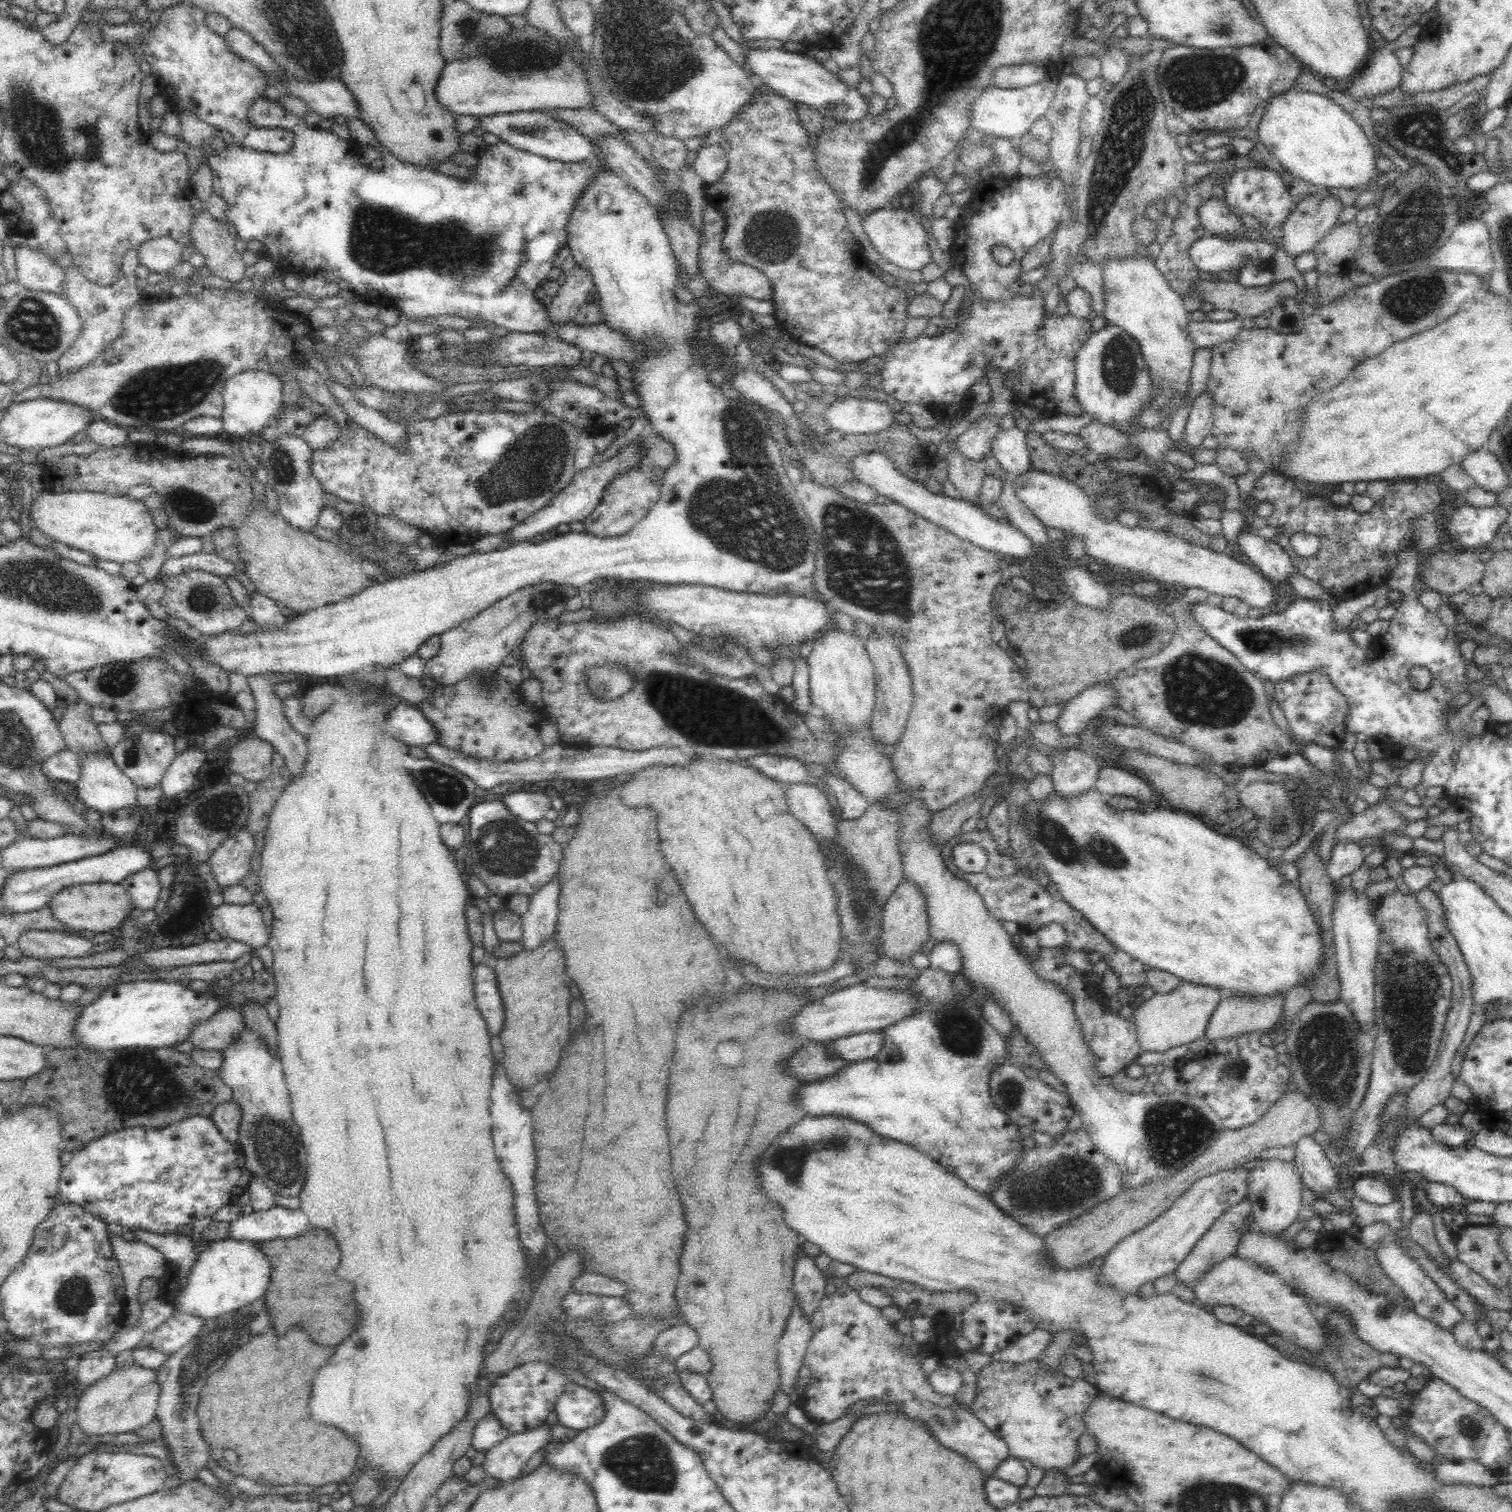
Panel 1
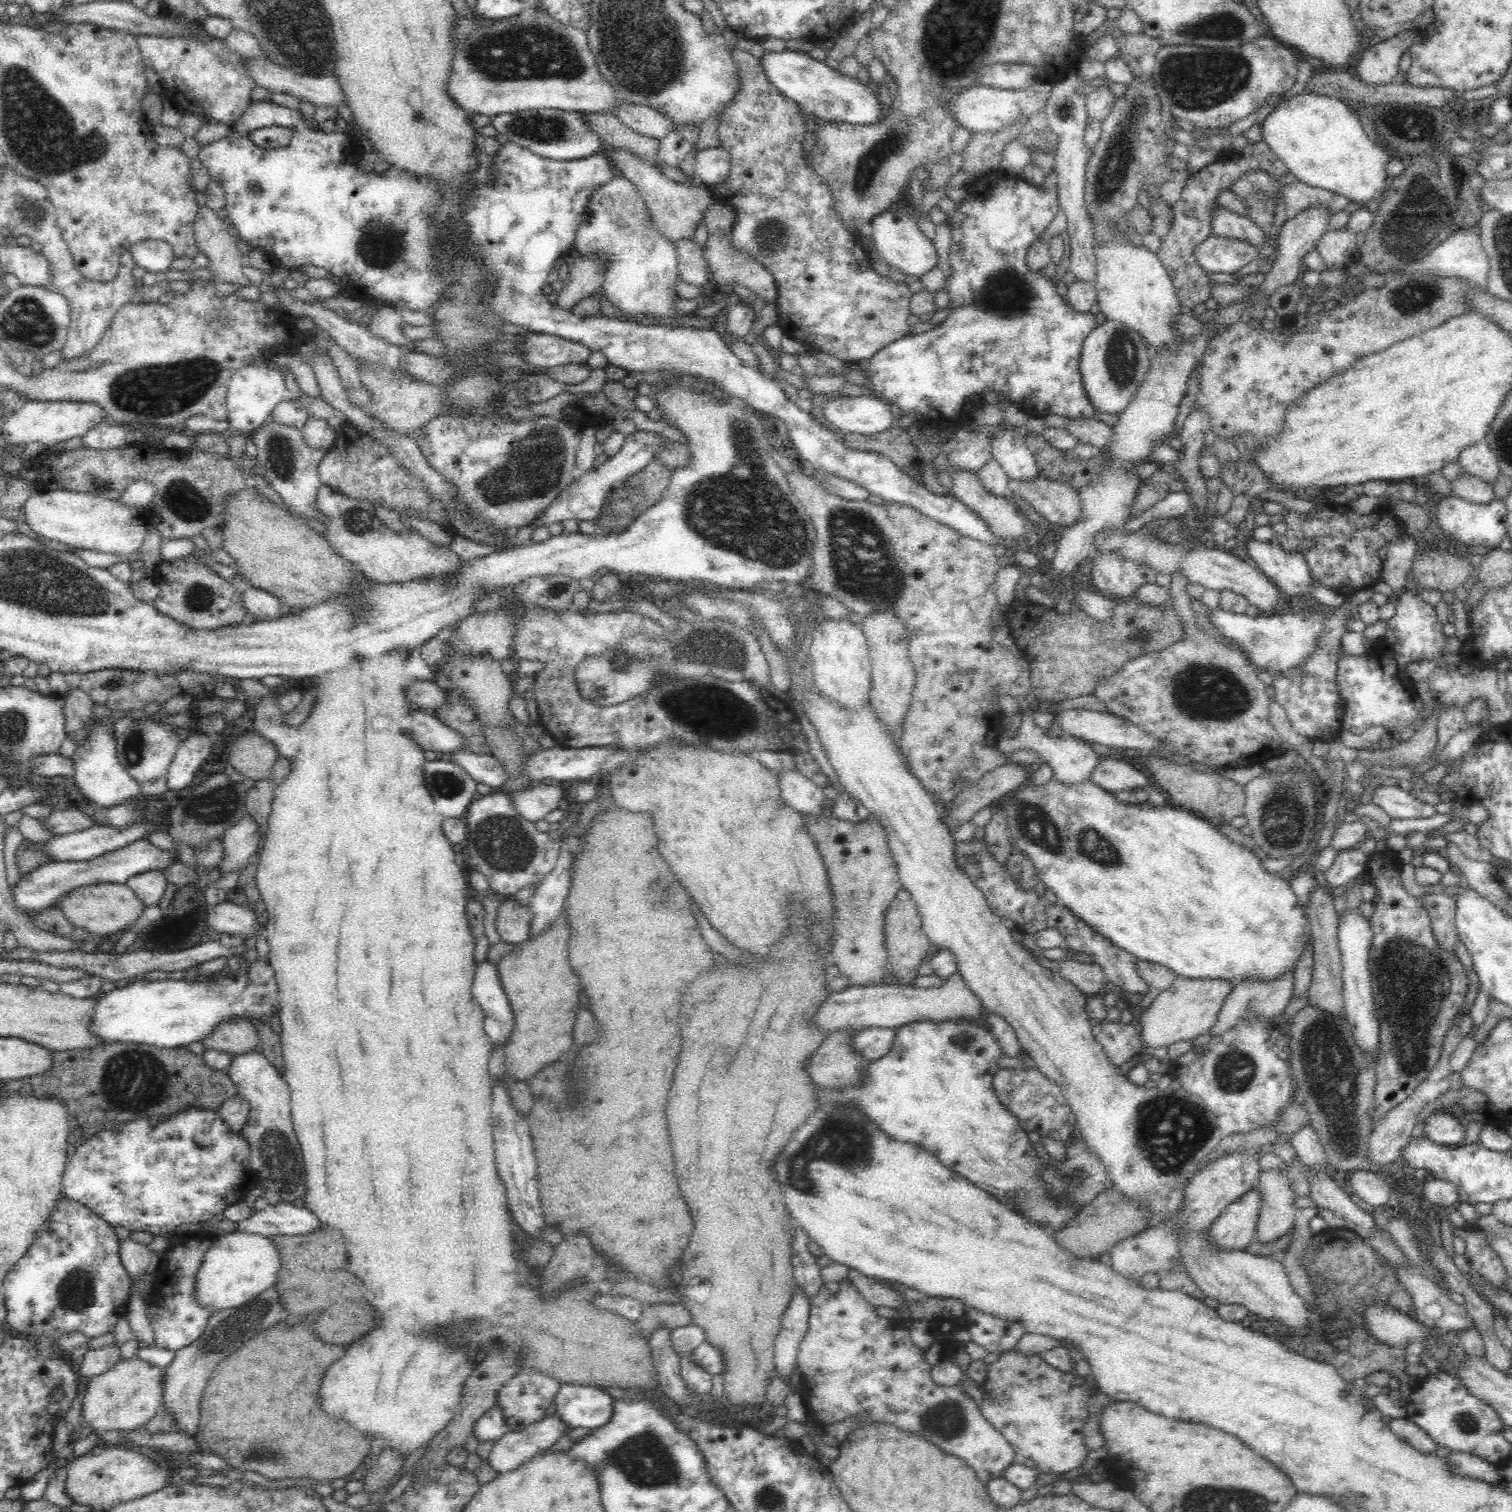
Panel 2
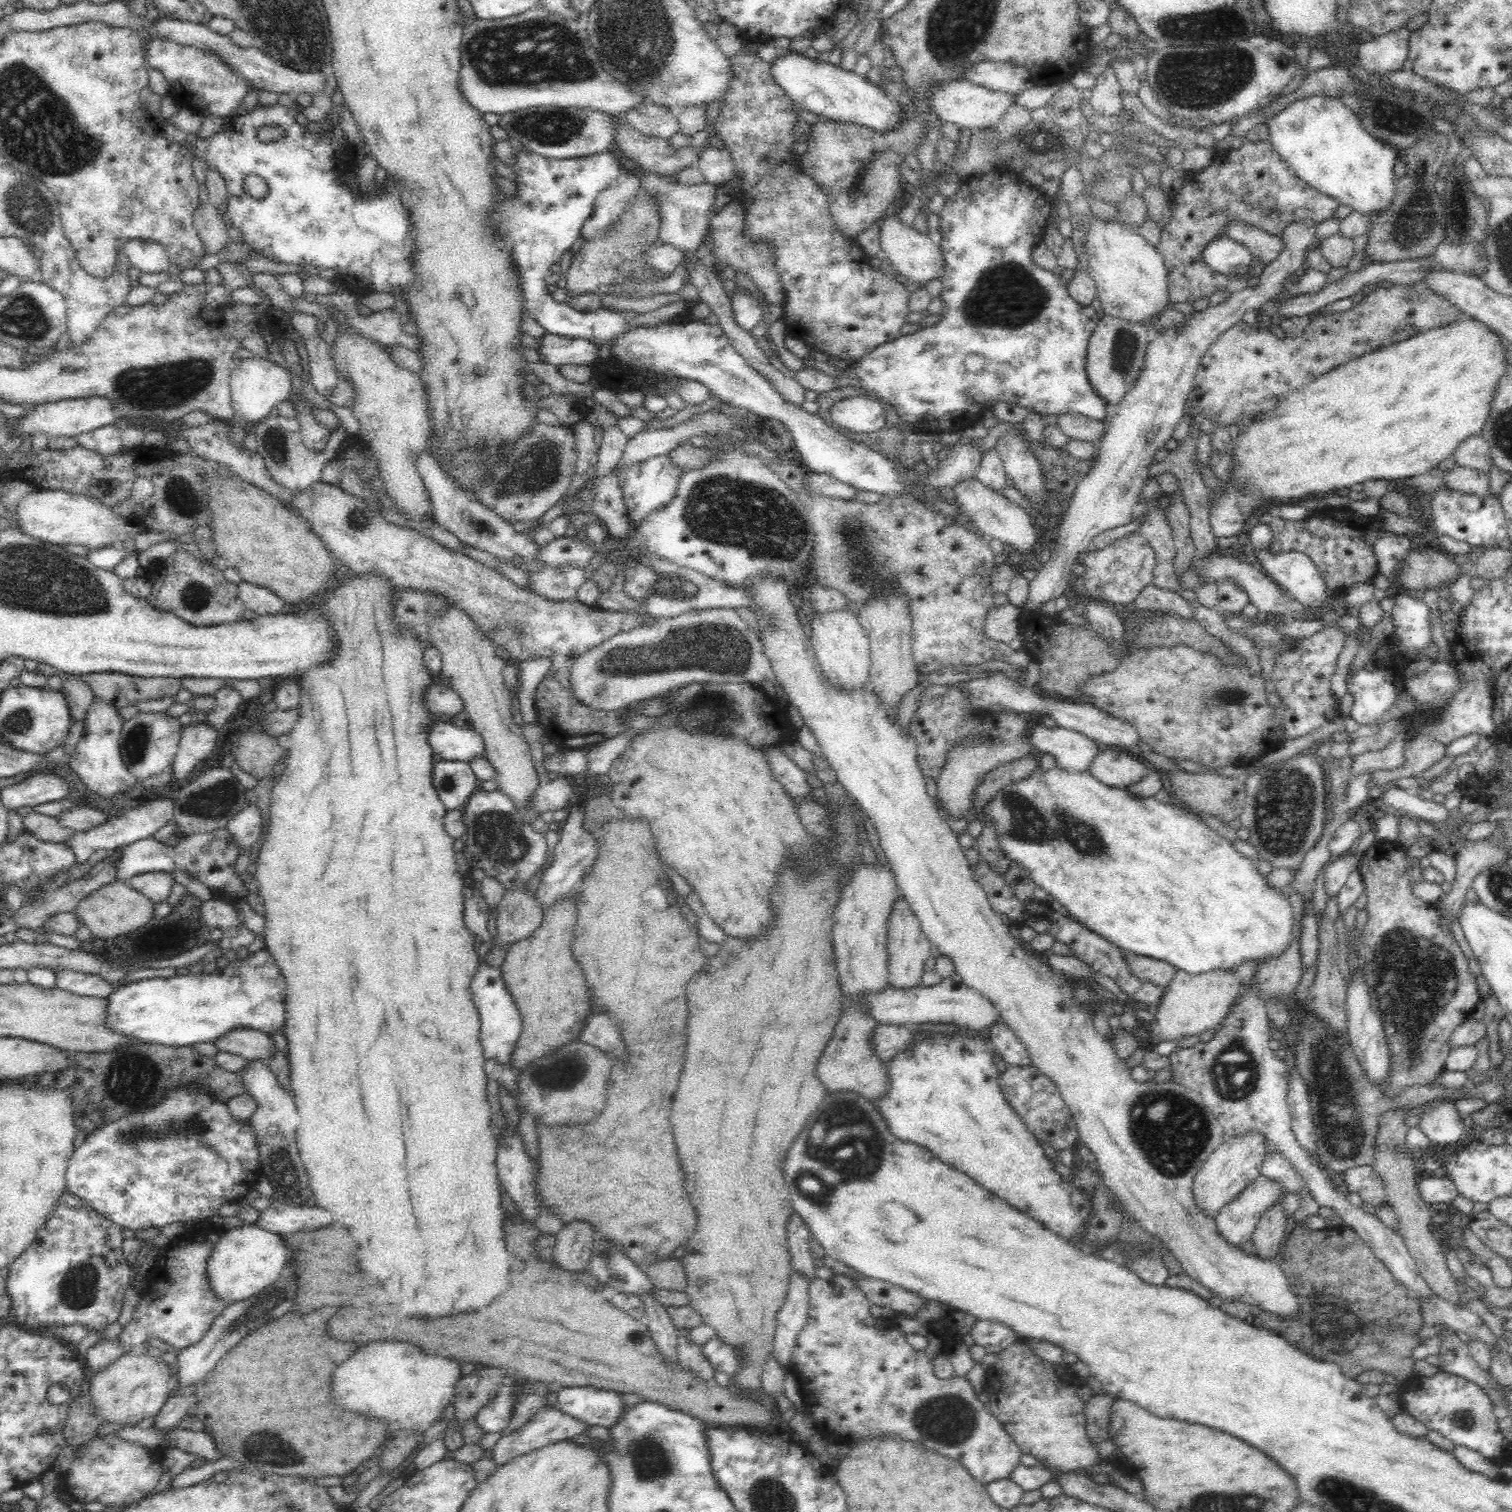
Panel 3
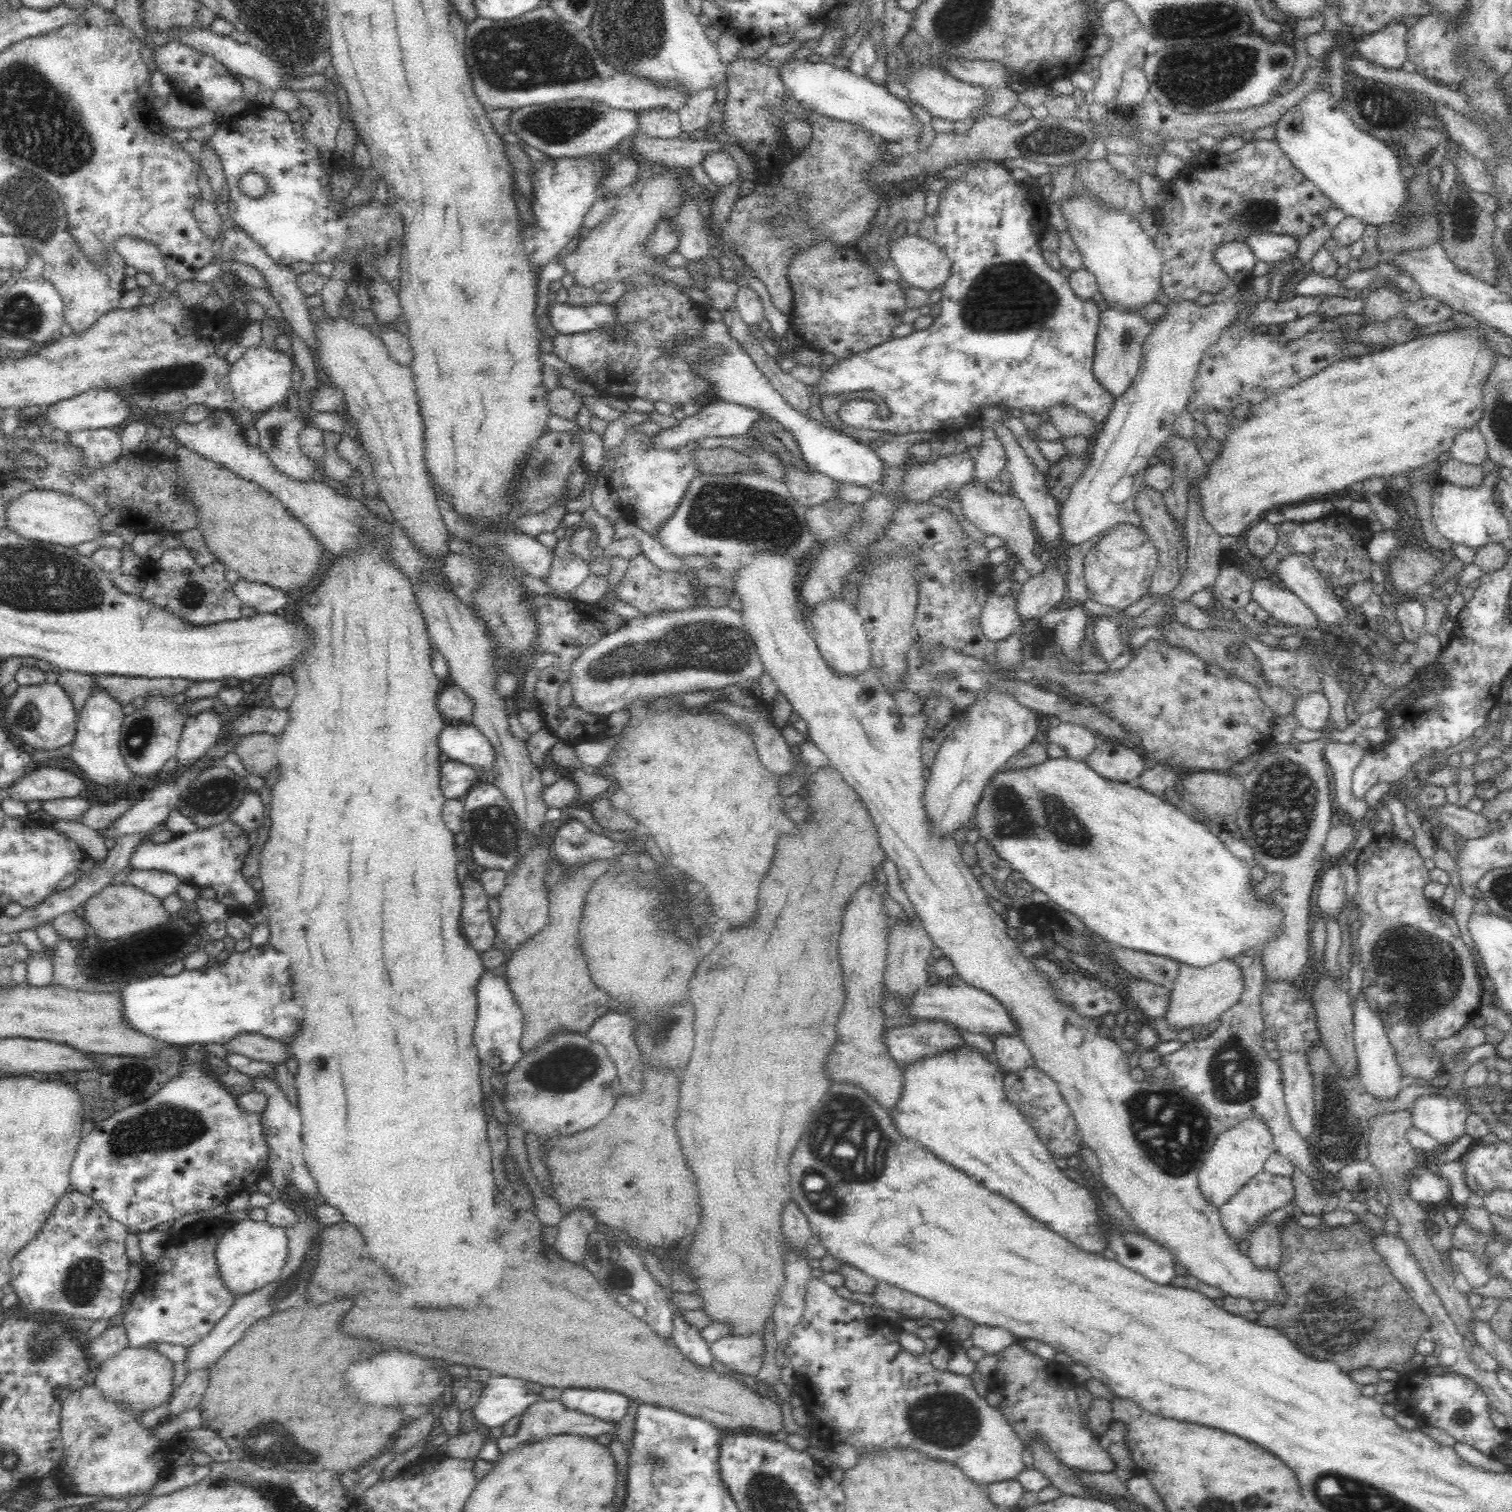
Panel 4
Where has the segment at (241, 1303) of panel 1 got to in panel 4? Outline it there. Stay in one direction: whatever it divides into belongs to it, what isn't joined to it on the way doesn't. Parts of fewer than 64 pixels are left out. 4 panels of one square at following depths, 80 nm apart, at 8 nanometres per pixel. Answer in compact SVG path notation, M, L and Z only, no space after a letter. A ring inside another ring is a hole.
M248 1219L222 1231L215 1248L214 1261L222 1285L239 1297L274 1282L280 1276L288 1255L287 1229L274 1227L266 1221Z

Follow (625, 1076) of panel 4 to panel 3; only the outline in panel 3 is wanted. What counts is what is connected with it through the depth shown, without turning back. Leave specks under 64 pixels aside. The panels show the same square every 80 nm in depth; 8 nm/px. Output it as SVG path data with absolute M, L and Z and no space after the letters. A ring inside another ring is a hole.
M588 1014L584 1018L584 1026L580 1030L580 1042L588 1042L606 1052L616 1054L616 1060L624 1054L624 1044L616 1030L618 1026L606 1014Z

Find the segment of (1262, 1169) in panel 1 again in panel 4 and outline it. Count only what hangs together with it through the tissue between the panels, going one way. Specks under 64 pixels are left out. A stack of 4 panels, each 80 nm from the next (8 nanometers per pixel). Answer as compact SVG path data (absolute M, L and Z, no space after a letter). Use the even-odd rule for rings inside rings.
M1265 1221L1260 1223L1247 1238L1250 1249L1247 1256L1250 1257L1252 1264L1258 1268L1278 1268L1281 1264L1281 1240L1280 1227L1282 1224L1270 1223Z

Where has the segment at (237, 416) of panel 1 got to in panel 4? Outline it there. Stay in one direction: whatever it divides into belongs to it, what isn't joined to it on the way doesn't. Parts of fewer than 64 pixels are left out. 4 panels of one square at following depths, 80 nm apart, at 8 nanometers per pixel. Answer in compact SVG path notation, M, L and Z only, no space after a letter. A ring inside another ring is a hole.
M262 342L260 348L248 348L246 354L232 365L228 376L228 385L237 406L251 411L254 418L274 406L284 404L291 387L290 376L292 362L282 352L272 352L267 344Z

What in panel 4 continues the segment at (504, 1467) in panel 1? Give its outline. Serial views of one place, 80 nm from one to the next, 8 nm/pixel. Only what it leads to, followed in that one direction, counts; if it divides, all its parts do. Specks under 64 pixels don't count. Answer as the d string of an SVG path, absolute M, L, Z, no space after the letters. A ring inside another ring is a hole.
M538 1400L533 1402L522 1414L518 1430L511 1436L502 1436L497 1440L499 1457L506 1456L508 1452L516 1450L516 1447L529 1445L536 1441L550 1438L554 1435L580 1435L585 1437L598 1436L598 1434L608 1434L616 1432L616 1423L602 1421L594 1416L588 1416L575 1410L568 1410L560 1400Z

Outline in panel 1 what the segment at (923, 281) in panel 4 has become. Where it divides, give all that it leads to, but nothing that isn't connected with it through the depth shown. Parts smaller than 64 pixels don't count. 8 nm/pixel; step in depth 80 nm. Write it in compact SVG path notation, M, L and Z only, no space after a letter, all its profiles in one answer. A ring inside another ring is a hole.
M889 205L861 216L861 226L871 246L889 262L898 266L905 273L920 270L930 263L929 236L924 230L915 212L909 208L895 209Z

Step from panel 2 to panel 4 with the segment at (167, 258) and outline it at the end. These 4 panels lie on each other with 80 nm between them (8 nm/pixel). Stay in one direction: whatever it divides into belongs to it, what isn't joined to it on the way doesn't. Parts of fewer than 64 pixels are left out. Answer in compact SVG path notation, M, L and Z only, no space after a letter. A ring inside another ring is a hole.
M128 235L116 240L114 250L122 256L126 265L136 268L138 273L145 272L150 275L154 279L154 284L165 284L169 273L166 270L166 260L160 253L158 245Z

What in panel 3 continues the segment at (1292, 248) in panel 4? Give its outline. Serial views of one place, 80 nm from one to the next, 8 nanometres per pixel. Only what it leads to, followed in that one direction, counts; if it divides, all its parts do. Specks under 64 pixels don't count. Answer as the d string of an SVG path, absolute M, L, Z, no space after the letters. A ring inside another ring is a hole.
M1233 221L1225 225L1224 231L1227 238L1246 246L1253 258L1266 265L1278 258L1283 250L1280 236L1266 233L1250 223Z

